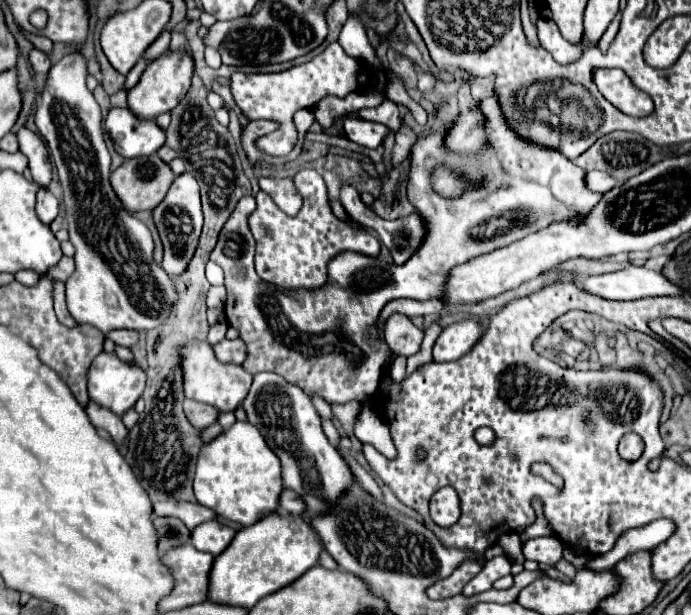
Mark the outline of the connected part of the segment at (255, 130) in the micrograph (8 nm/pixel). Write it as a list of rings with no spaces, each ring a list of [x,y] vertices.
[[[256,120],[251,121],[247,126],[242,128],[242,148],[244,149],[247,157],[248,156],[270,156],[261,150],[258,150],[256,146],[254,146],[254,142],[256,142],[256,138],[258,136],[262,136],[262,134],[270,134],[277,130],[279,124],[272,120]]]

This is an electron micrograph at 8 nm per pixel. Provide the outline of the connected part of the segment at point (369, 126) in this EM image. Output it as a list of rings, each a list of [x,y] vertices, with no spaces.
[[[348,118],[346,120],[346,136],[356,142],[362,144],[366,148],[376,148],[382,144],[384,136],[386,136],[388,128],[376,122],[360,122],[358,118]]]

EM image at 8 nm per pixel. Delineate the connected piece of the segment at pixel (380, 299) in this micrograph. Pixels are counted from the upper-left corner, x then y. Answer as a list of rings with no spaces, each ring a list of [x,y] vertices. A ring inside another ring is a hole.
[[[482,78],[482,92],[480,92],[480,106],[484,108],[484,116],[488,118],[488,154],[494,154],[494,178],[484,178],[486,188],[478,190],[478,194],[464,192],[456,198],[444,198],[432,188],[432,170],[438,164],[444,164],[446,168],[460,164],[456,160],[456,154],[444,152],[444,134],[446,128],[416,140],[412,146],[412,168],[408,174],[408,200],[414,204],[414,208],[420,212],[420,216],[428,222],[428,234],[424,244],[420,246],[420,252],[416,252],[406,264],[390,265],[380,258],[372,256],[360,256],[358,252],[340,252],[340,256],[332,256],[328,262],[328,284],[324,288],[316,288],[316,292],[284,292],[284,288],[276,288],[274,284],[264,284],[260,276],[256,276],[254,270],[254,252],[256,242],[252,238],[252,232],[248,228],[248,216],[256,210],[254,196],[244,196],[228,222],[224,224],[218,244],[212,250],[210,260],[214,260],[218,266],[222,266],[226,274],[226,290],[228,298],[224,304],[226,320],[230,326],[234,326],[240,332],[240,338],[248,346],[248,356],[242,364],[242,368],[250,374],[258,372],[276,372],[284,376],[288,382],[300,386],[308,396],[320,394],[326,402],[350,402],[350,400],[364,400],[372,396],[378,388],[378,382],[382,374],[388,368],[390,362],[390,348],[386,342],[380,340],[376,332],[376,318],[386,302],[394,298],[416,298],[416,300],[428,300],[428,298],[440,298],[444,290],[444,282],[448,276],[448,270],[456,264],[462,264],[474,256],[492,252],[496,248],[508,246],[510,242],[516,242],[524,238],[530,232],[536,232],[550,222],[566,220],[566,218],[578,218],[586,216],[590,208],[600,200],[602,194],[594,194],[586,190],[584,186],[584,170],[572,164],[562,152],[556,152],[554,148],[540,148],[540,144],[532,144],[532,140],[524,140],[506,120],[504,110],[500,106],[500,100],[496,96],[494,78]],[[514,212],[516,218],[510,222],[512,226],[506,230],[496,230],[490,238],[480,238],[476,230],[480,226],[488,224],[492,218],[498,220],[504,214]]]

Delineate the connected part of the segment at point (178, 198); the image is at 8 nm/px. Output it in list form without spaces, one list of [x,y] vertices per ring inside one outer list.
[[[188,172],[176,176],[174,184],[170,186],[166,198],[152,210],[154,214],[154,224],[158,228],[158,234],[162,238],[164,244],[164,262],[162,268],[168,274],[180,274],[186,264],[190,262],[196,244],[198,244],[198,236],[202,232],[202,210],[200,210],[200,188],[196,184],[196,178]]]

